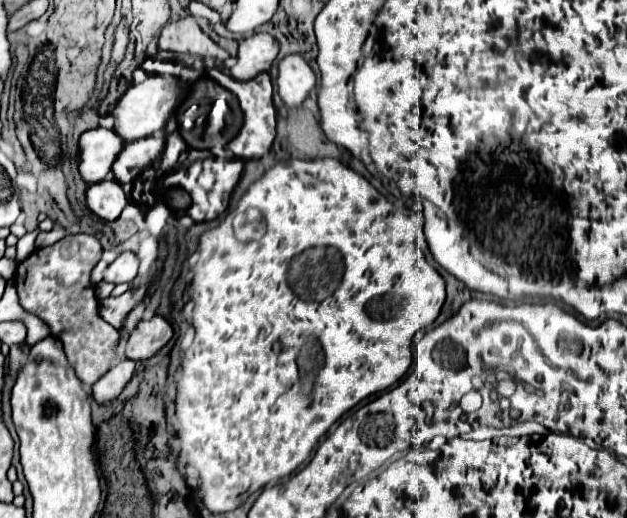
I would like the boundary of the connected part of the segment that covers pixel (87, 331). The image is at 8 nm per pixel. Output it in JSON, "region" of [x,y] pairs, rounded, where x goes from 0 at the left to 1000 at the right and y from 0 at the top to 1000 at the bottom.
{"region":[[[105,454],[80,477],[57,481],[29,512],[26,523],[32,589],[45,604],[64,612],[80,631],[83,651],[99,658],[105,689],[115,697],[128,736],[137,747],[169,724],[182,701],[201,693],[198,654],[175,624],[163,616],[159,581],[144,539],[144,527],[159,496],[163,473],[150,454]]]}

